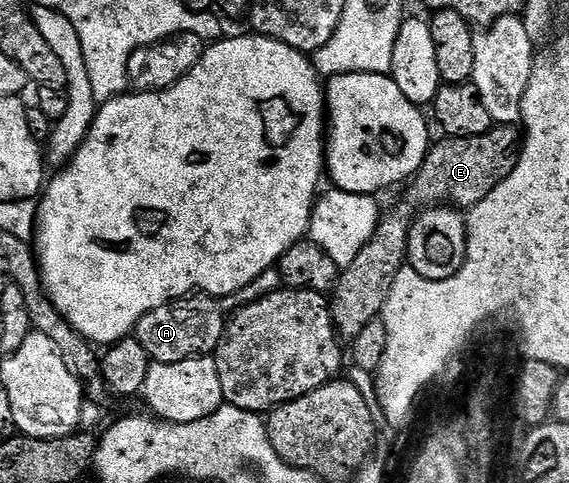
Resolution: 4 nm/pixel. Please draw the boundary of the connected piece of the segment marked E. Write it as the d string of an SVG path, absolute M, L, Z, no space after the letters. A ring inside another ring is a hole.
M497 125L483 135L445 137L440 140L430 144L425 161L408 182L409 194L405 201L399 202L390 213L382 216L367 247L363 247L363 251L355 255L355 263L344 266L338 276L331 294L331 308L333 326L342 342L352 343L359 331L367 327L367 323L380 318L395 275L399 275L399 271L407 265L409 226L415 211L448 205L468 211L487 199L487 195L491 195L491 191L495 191L495 187L499 187L499 183L503 183L503 179L507 179L517 165L523 133L517 125Z

